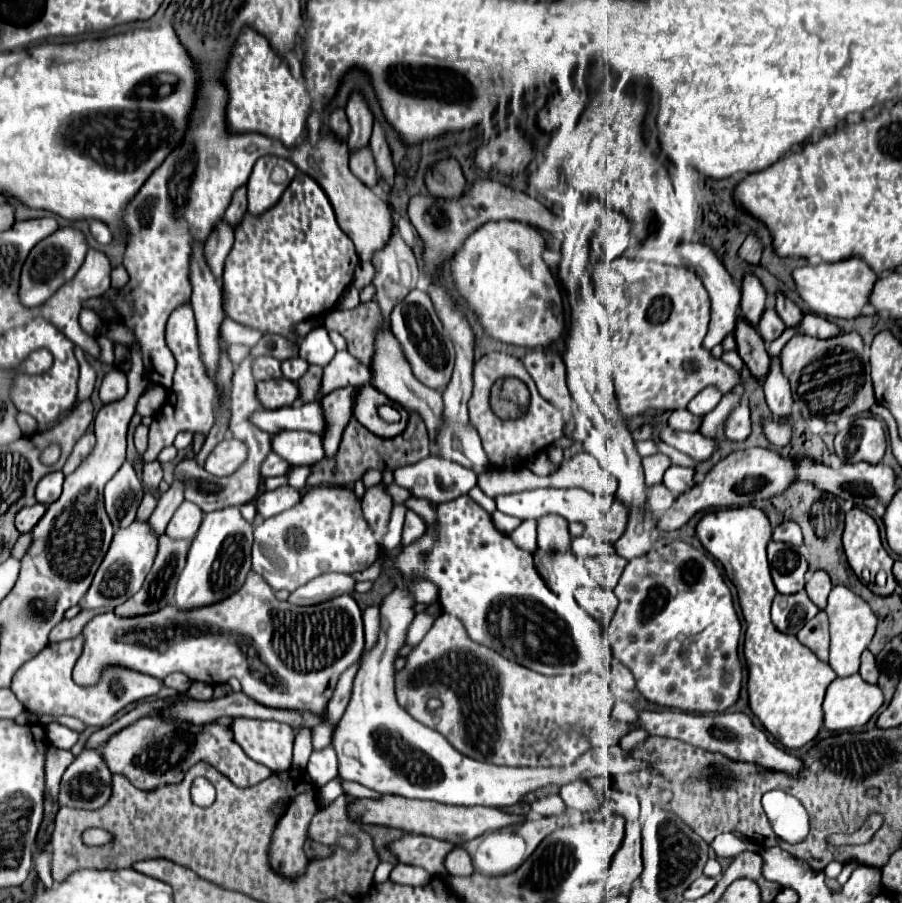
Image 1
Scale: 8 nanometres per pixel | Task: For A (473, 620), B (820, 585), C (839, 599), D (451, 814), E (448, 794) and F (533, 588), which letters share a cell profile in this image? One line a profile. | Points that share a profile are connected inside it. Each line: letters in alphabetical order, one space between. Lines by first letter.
A F
B
C
D
E

